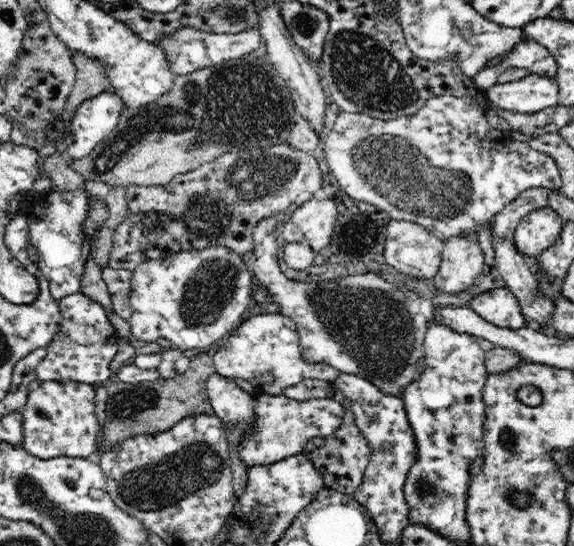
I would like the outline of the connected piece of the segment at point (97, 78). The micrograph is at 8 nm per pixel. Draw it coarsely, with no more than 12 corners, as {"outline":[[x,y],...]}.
{"outline":[[72,51],[76,84],[62,110],[74,118],[83,100],[109,89],[105,65]]}

